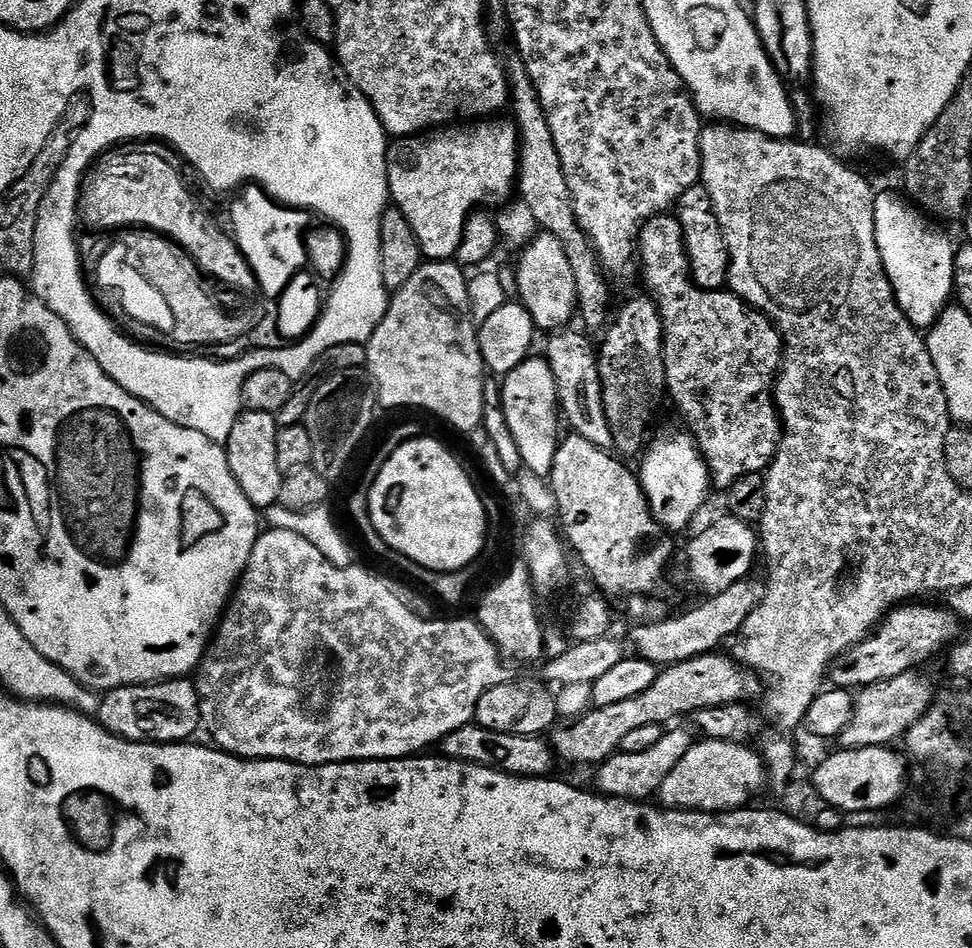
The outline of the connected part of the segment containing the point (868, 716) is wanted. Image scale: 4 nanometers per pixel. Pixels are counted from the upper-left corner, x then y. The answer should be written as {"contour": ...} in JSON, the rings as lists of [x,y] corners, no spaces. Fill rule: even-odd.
{"contour":[[[915,671],[903,672],[889,680],[879,680],[859,689],[852,702],[852,717],[840,732],[839,747],[883,748],[895,745],[928,712],[933,703],[932,688],[916,676]]]}

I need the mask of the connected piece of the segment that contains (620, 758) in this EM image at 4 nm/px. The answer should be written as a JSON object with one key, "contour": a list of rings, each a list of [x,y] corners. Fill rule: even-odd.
{"contour":[[[672,726],[664,730],[658,742],[645,751],[639,751],[638,754],[617,751],[616,755],[609,756],[603,764],[595,769],[595,791],[606,796],[617,796],[623,800],[637,802],[644,802],[655,797],[660,791],[662,782],[670,774],[670,770],[674,770],[674,766],[678,766],[678,762],[686,754],[686,750],[690,750],[694,743],[693,733],[687,727],[685,727],[686,729],[676,727],[680,726]]]}

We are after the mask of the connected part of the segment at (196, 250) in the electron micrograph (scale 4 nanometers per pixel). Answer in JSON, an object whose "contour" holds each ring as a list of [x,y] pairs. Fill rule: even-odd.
{"contour":[[[116,150],[111,154],[105,155],[103,158],[97,159],[95,163],[91,165],[90,171],[85,175],[80,186],[80,206],[78,209],[78,216],[81,221],[84,220],[92,228],[120,228],[116,230],[140,230],[144,229],[150,232],[155,232],[161,236],[166,236],[168,239],[173,240],[174,243],[180,248],[184,248],[190,255],[192,255],[192,261],[200,267],[201,273],[205,277],[211,278],[213,276],[216,280],[221,280],[224,284],[229,284],[232,288],[237,288],[240,292],[256,292],[258,285],[256,283],[256,276],[252,273],[252,268],[248,265],[248,259],[240,252],[239,246],[236,244],[235,239],[227,231],[224,232],[203,212],[202,209],[196,205],[194,197],[188,193],[188,188],[184,185],[184,180],[180,177],[180,172],[171,164],[168,160],[136,160],[136,156],[132,152],[120,152],[124,150]]]}

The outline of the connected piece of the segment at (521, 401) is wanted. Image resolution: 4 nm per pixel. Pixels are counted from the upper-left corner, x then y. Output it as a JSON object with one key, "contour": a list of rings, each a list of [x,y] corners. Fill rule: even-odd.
{"contour":[[[529,358],[522,361],[513,372],[503,377],[502,391],[506,422],[510,422],[510,434],[514,434],[514,442],[518,442],[524,468],[543,478],[551,477],[554,454],[562,439],[562,416],[558,411],[554,374],[547,360]]]}

